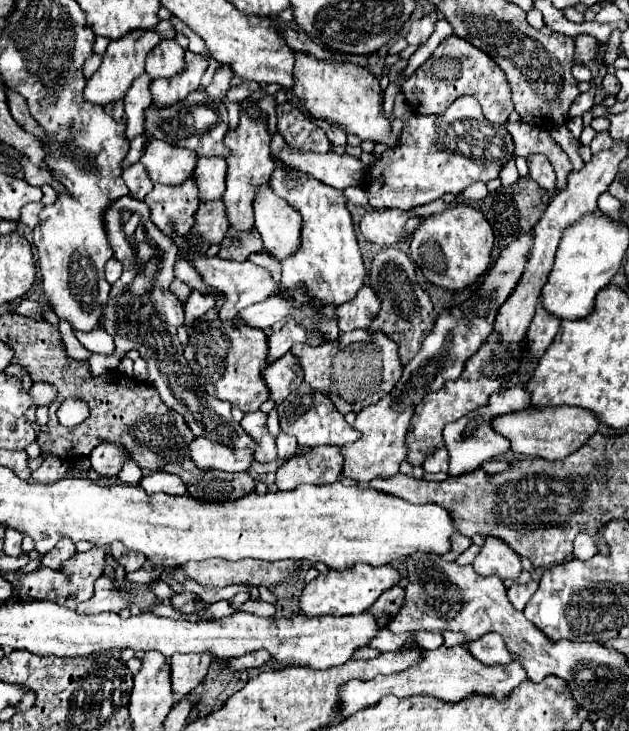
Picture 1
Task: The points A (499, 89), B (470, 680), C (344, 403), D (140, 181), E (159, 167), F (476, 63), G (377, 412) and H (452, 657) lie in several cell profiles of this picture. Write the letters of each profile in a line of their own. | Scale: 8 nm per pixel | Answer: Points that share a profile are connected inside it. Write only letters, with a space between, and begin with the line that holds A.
A F
B H
C
D
E
G

